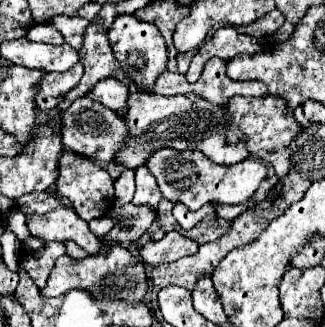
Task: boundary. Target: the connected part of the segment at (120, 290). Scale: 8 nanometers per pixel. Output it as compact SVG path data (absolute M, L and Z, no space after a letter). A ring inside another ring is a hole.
M112 246L106 254L88 256L82 260L74 260L70 256L60 256L48 276L46 288L42 288L40 292L42 292L42 296L54 298L54 296L62 296L64 292L70 292L74 288L86 290L98 300L126 300L126 302L142 300L148 292L144 262L140 258L136 258L124 246Z

